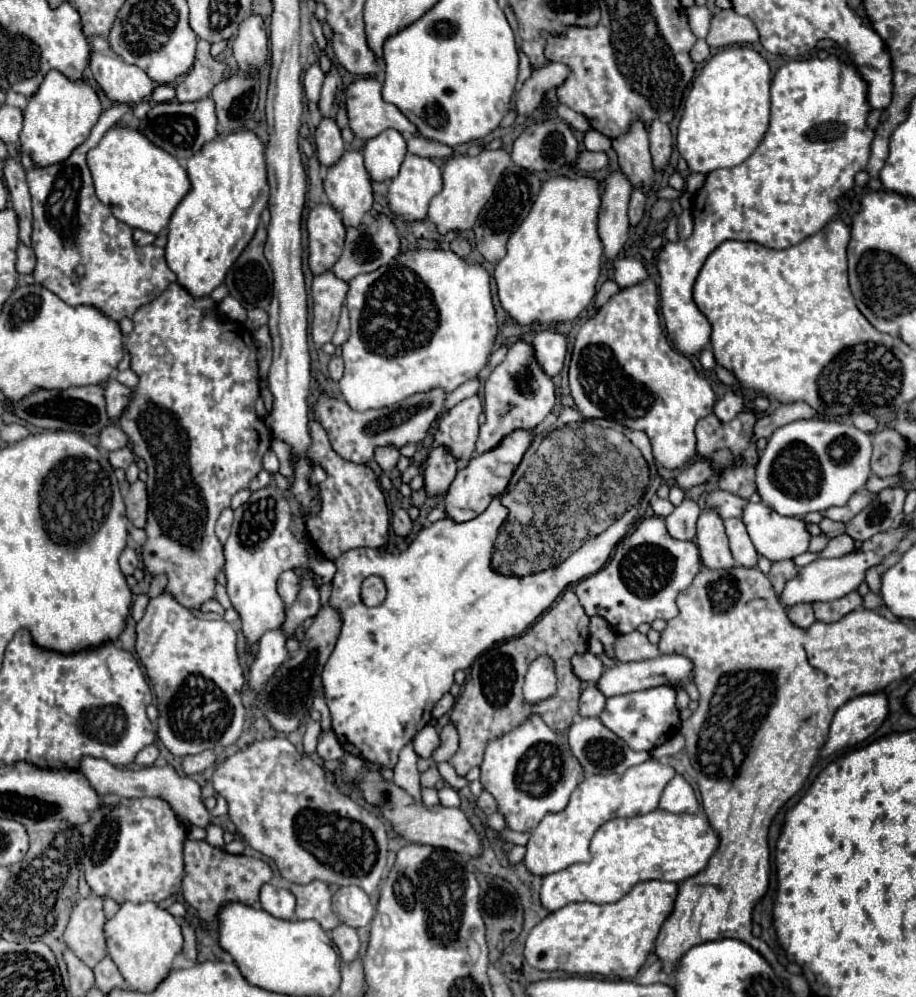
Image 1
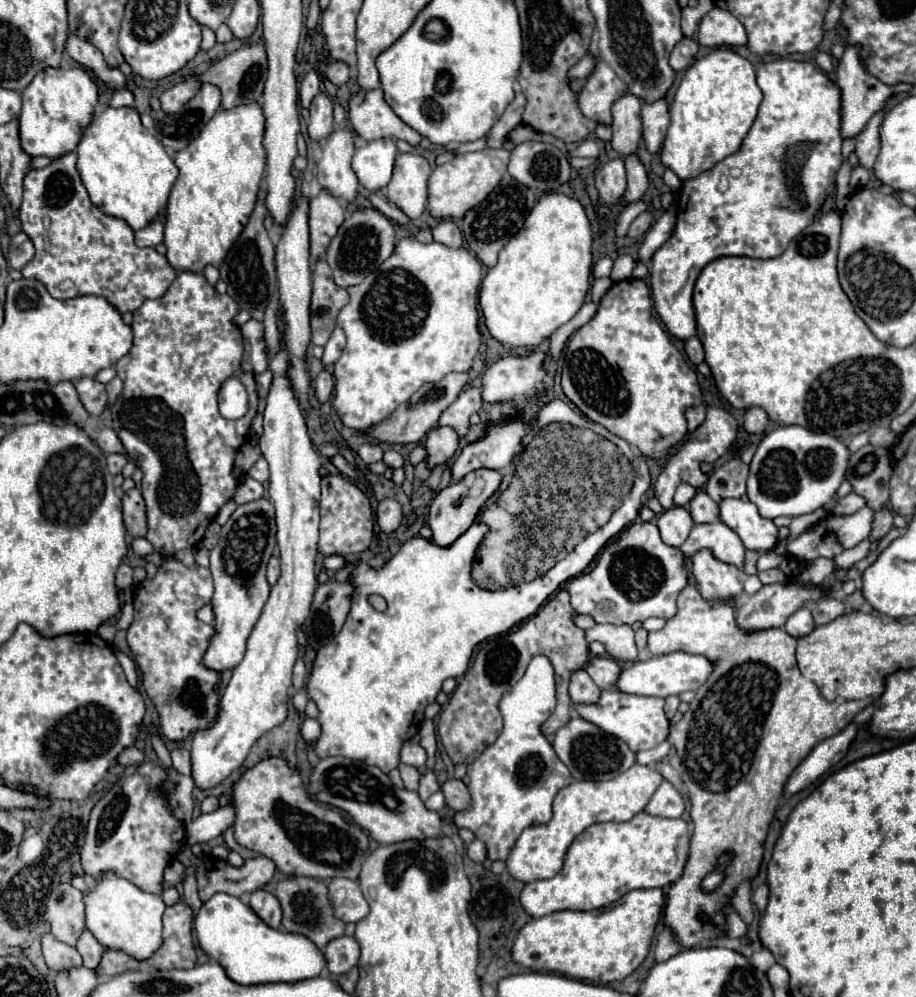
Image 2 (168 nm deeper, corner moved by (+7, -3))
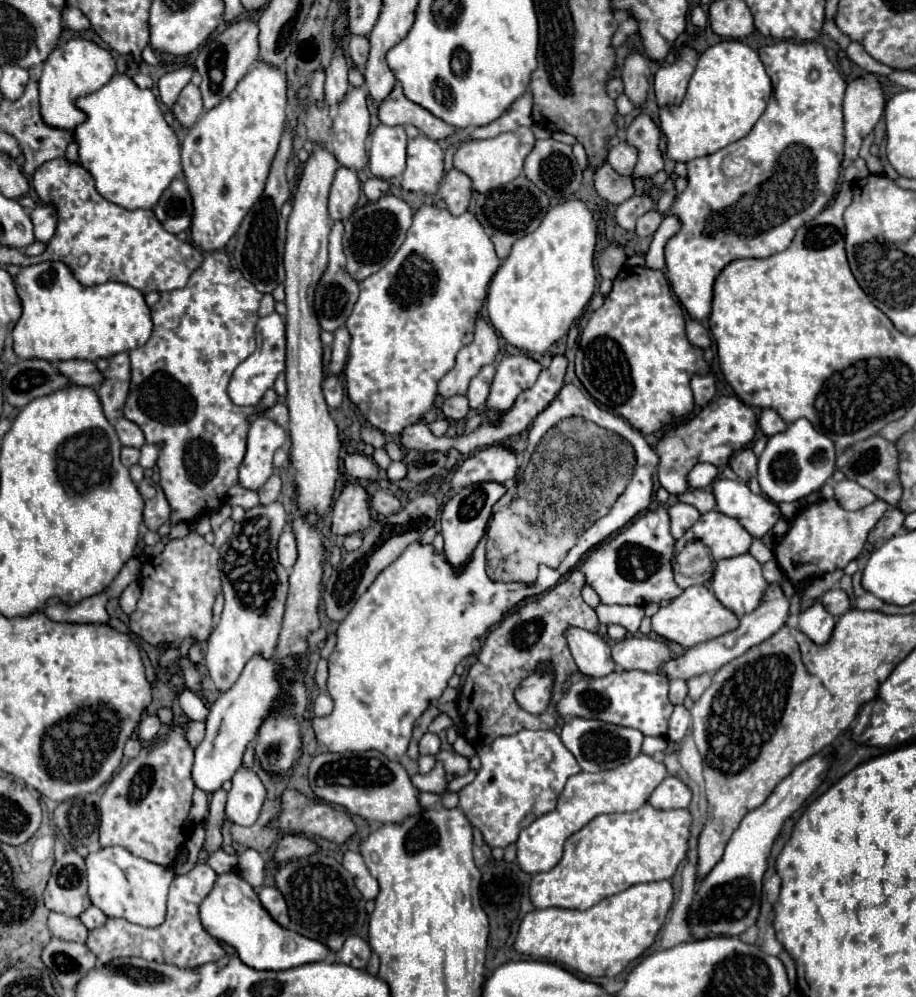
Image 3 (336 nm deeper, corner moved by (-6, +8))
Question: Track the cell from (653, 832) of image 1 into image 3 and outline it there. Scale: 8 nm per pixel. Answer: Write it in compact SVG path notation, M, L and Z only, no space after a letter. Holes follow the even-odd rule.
M648 802L642 808L638 808L636 812L600 814L566 840L564 856L556 868L532 876L530 900L536 908L558 906L558 908L586 910L586 908L598 904L600 900L614 896L634 884L668 880L676 874L678 864L688 854L690 826L692 826L692 814L688 810L658 810Z

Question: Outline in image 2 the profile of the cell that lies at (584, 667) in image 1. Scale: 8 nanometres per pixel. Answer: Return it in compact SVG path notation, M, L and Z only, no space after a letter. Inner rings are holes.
M593 657L585 669L601 689L613 687L621 673L621 665L611 657Z

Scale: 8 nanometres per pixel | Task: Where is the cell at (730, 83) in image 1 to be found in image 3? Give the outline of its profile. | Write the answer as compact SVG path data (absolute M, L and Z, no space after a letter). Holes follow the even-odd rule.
M724 40L724 42L710 46L698 58L696 70L688 82L684 102L680 106L660 108L660 128L662 128L664 136L668 138L666 156L674 162L690 162L694 158L714 154L732 142L738 142L752 130L752 126L764 114L770 94L772 94L772 82L770 82L756 50L752 50L750 46L746 46L738 40Z

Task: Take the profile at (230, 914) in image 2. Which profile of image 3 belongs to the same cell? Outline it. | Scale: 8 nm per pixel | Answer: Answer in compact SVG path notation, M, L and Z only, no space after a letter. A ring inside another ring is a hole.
M236 872L220 874L216 878L212 892L200 906L200 918L210 936L232 946L240 960L254 970L288 970L310 962L322 962L330 952L322 942L306 938L272 920L260 904L256 890L248 882L240 880Z

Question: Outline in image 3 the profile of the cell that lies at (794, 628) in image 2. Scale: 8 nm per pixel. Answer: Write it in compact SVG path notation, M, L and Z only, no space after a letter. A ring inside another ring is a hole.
M812 602L806 610L800 612L800 630L812 638L816 644L824 644L828 642L830 634L832 634L832 628L834 628L836 620L834 616L830 616L822 602Z

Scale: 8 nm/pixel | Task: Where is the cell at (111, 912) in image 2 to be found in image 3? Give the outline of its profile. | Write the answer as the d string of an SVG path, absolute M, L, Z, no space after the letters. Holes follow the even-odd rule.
M120 846L100 848L86 858L88 868L88 894L94 906L98 906L108 918L124 918L132 924L156 928L166 920L166 898L174 878L172 868L152 864L144 858L130 854Z

